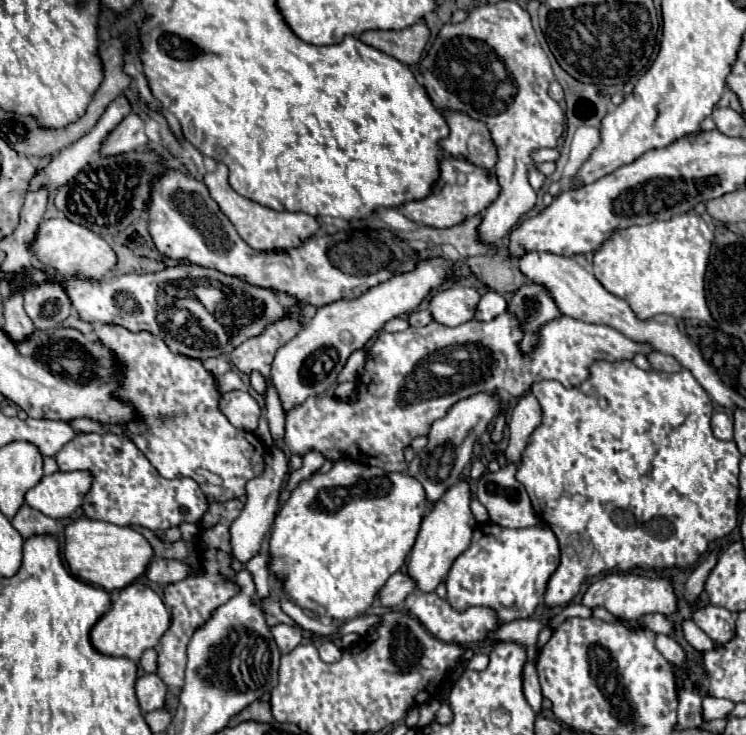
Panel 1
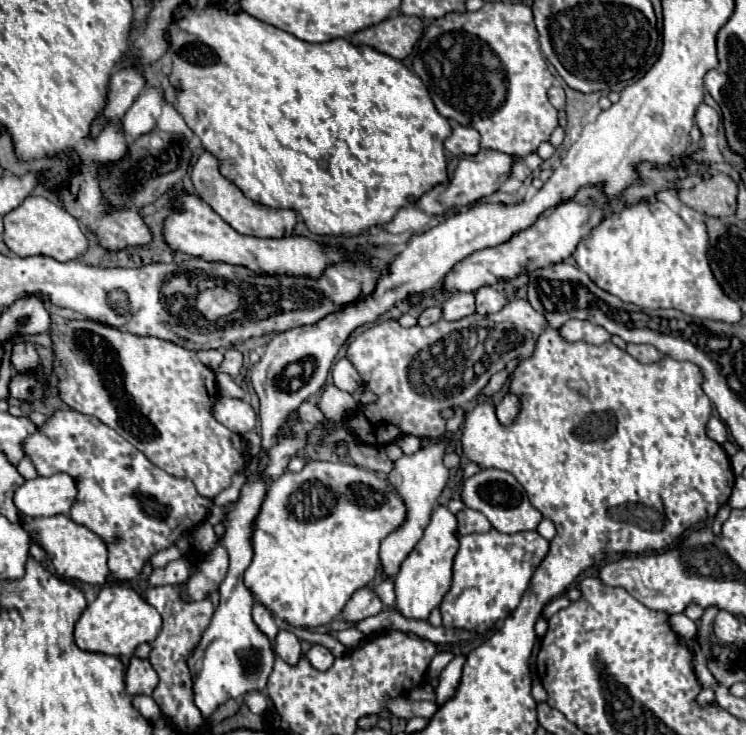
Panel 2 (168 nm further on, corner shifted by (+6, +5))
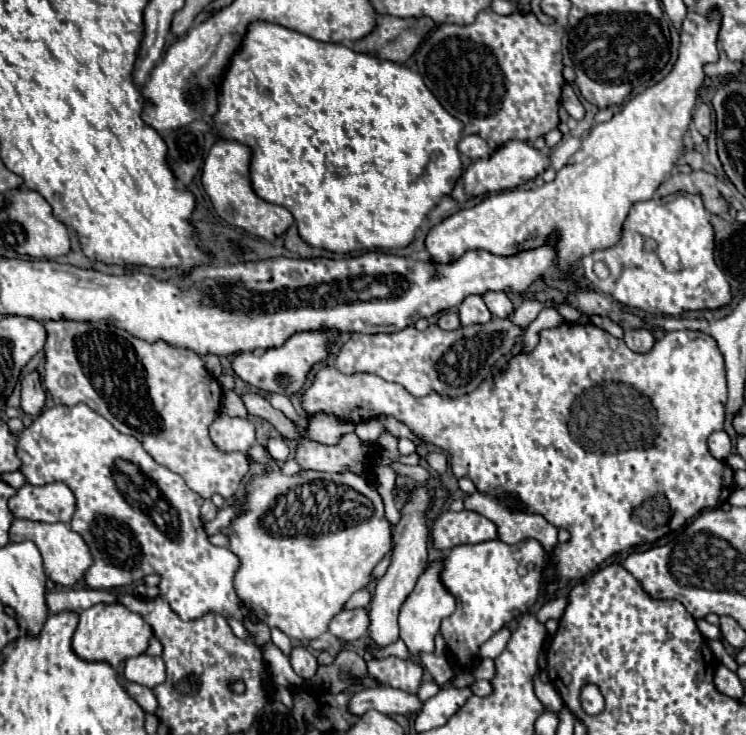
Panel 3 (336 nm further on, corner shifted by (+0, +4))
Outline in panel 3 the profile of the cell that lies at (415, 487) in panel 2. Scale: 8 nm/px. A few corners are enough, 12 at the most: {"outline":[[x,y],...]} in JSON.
{"outline":[[427,485],[407,489],[387,573],[371,599],[377,647],[399,639],[397,613],[427,565]]}

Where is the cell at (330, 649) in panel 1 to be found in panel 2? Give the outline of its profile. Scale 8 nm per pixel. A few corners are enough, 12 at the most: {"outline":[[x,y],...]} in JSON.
{"outline":[[311,646],[307,660],[315,670],[327,670],[333,654],[325,646]]}

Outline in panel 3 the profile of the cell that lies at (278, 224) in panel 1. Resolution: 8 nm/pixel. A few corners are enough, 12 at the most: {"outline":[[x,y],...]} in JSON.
{"outline":[[217,141],[201,183],[221,219],[273,241],[295,219],[253,193],[251,151]]}

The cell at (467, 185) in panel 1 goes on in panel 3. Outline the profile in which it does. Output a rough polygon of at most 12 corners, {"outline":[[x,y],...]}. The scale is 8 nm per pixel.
{"outline":[[509,141],[473,161],[449,197],[515,189],[535,179],[549,159]]}

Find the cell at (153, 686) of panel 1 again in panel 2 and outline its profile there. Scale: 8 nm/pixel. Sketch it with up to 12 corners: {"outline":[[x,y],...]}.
{"outline":[[133,656],[125,672],[131,696],[151,694],[159,676],[147,658]]}

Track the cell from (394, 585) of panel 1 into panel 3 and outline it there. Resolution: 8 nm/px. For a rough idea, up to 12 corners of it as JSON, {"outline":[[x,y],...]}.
{"outline":[[343,609],[329,631],[355,641],[369,631],[367,609]]}

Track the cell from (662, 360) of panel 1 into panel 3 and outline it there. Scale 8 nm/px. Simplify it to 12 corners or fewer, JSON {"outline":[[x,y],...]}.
{"outline":[[645,329],[625,331],[623,341],[635,353],[649,353],[655,337]]}

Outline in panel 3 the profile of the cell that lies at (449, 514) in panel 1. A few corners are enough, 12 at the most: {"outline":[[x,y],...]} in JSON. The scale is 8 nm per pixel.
{"outline":[[431,561],[399,611],[401,639],[417,657],[435,649],[455,597]]}

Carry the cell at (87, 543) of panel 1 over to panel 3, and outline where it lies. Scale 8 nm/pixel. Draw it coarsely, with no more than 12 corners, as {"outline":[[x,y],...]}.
{"outline":[[15,519],[11,541],[33,541],[47,577],[73,587],[93,565],[65,523]]}

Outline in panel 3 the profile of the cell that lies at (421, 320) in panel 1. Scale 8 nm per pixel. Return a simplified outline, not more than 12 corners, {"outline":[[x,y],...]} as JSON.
{"outline":[[457,311],[441,313],[437,325],[441,329],[457,329]]}

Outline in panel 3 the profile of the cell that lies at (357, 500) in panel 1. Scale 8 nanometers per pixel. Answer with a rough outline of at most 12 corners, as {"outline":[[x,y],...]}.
{"outline":[[279,467],[247,483],[239,599],[319,637],[391,551],[371,481]]}

